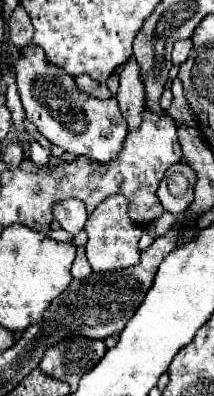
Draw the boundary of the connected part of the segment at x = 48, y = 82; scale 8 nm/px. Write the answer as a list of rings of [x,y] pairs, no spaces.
[[[38,47],[22,49],[22,53],[16,57],[16,83],[26,119],[34,123],[34,127],[52,145],[62,147],[70,155],[82,155],[96,163],[118,159],[128,133],[128,123],[120,113],[116,97],[100,101],[92,99],[90,95],[80,95],[80,91],[72,87],[74,77],[64,75],[58,67],[46,63],[44,51]]]

